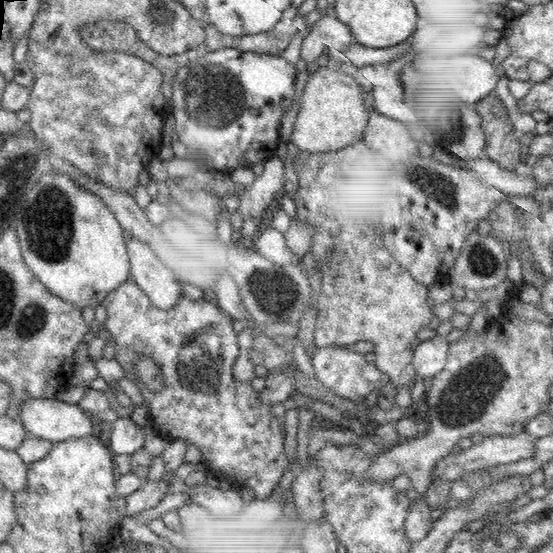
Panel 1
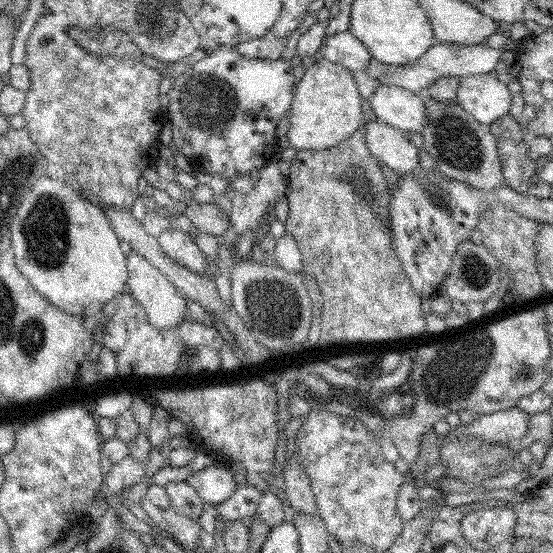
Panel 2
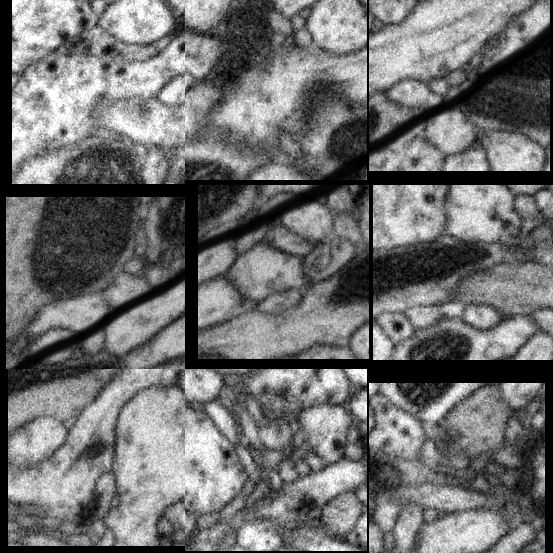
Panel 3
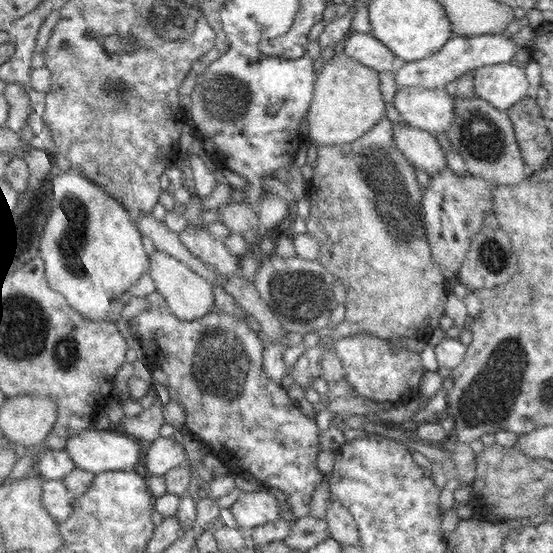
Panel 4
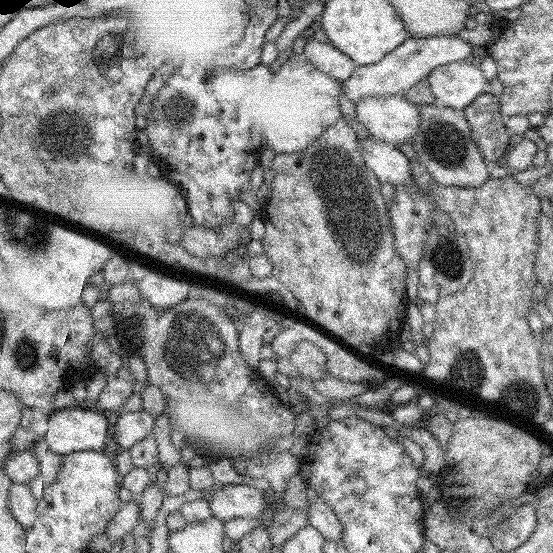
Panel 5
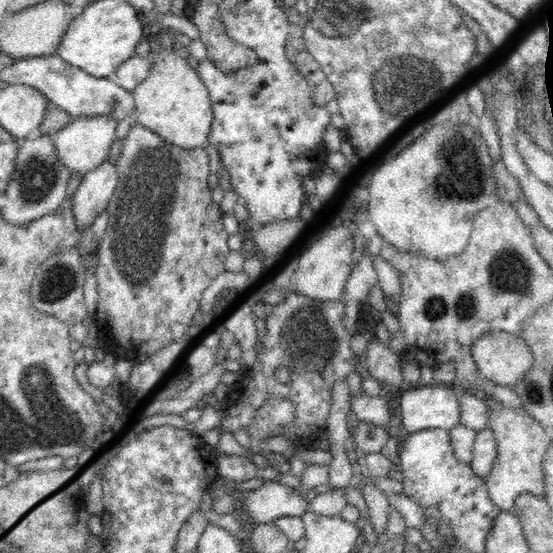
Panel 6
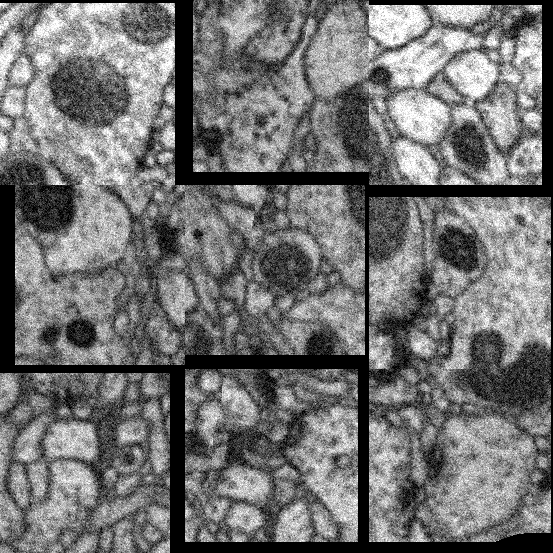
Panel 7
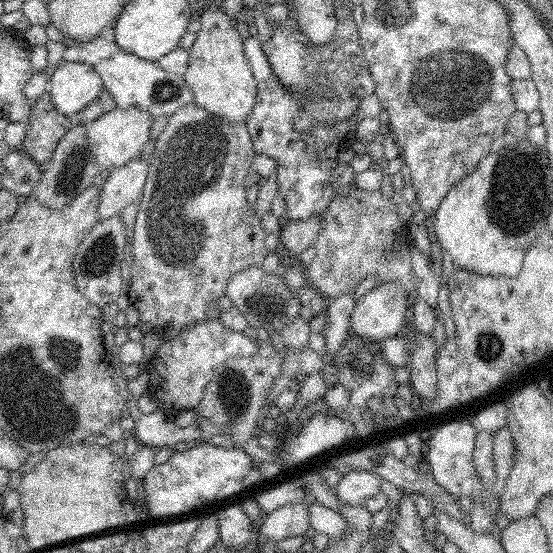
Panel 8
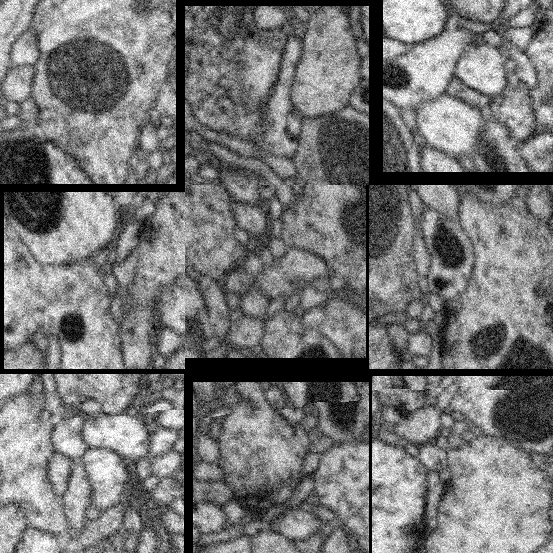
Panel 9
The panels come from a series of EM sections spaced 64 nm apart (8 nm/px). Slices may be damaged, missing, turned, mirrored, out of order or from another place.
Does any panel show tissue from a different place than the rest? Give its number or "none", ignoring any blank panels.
3

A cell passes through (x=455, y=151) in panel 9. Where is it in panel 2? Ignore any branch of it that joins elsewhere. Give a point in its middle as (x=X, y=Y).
(x=403, y=110)

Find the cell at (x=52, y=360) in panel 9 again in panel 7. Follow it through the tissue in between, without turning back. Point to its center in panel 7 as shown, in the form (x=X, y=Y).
(x=27, y=447)

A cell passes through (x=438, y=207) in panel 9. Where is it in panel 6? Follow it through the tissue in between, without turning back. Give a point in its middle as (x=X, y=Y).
(x=94, y=196)

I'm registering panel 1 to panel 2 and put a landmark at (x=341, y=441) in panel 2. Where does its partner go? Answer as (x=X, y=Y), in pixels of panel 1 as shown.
(x=355, y=467)

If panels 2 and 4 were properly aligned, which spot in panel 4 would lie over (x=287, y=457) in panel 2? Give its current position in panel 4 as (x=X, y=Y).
(x=324, y=481)

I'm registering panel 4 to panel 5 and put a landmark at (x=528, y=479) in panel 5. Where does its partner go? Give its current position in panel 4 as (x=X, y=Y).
(x=552, y=503)

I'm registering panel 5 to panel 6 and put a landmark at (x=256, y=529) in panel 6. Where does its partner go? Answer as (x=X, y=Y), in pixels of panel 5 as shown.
(x=268, y=531)

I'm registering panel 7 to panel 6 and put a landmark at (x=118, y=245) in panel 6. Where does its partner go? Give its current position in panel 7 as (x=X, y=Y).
(x=398, y=217)

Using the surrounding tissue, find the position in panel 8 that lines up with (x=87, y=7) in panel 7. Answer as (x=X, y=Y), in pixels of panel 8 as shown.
(x=455, y=0)

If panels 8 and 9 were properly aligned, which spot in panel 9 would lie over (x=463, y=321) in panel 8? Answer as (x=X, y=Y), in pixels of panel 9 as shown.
(x=92, y=307)

